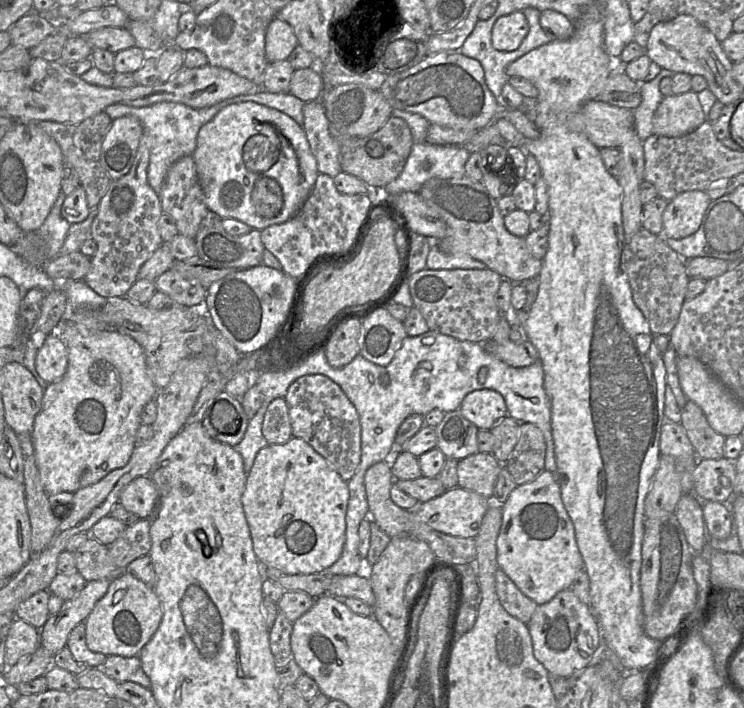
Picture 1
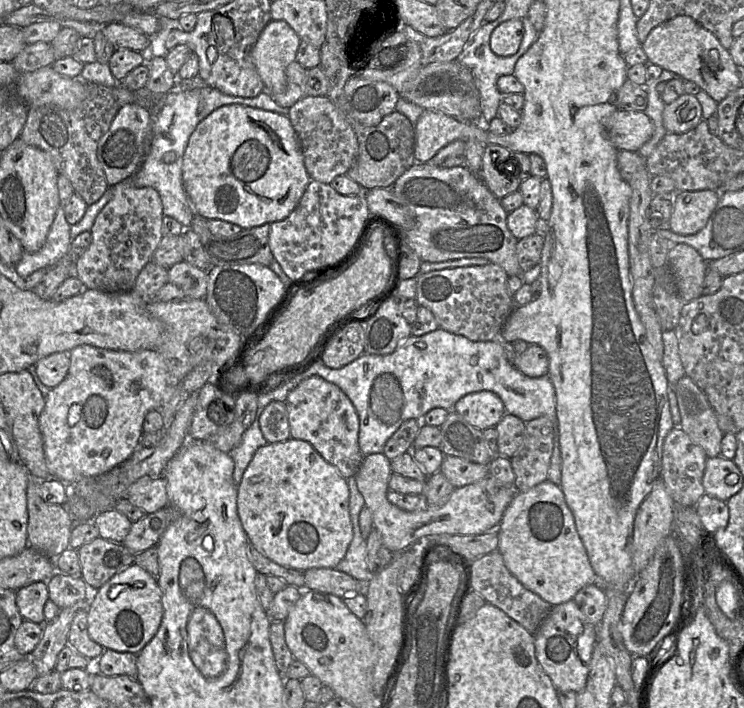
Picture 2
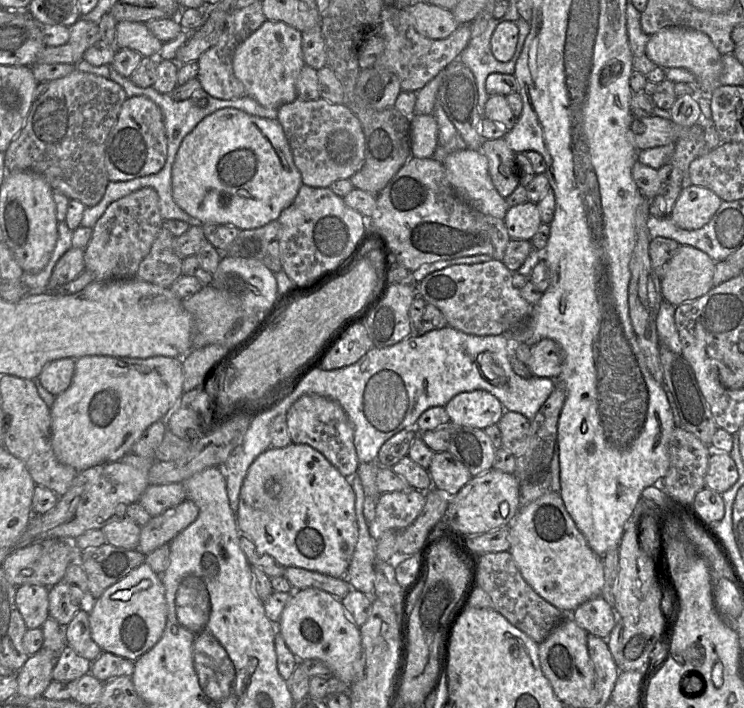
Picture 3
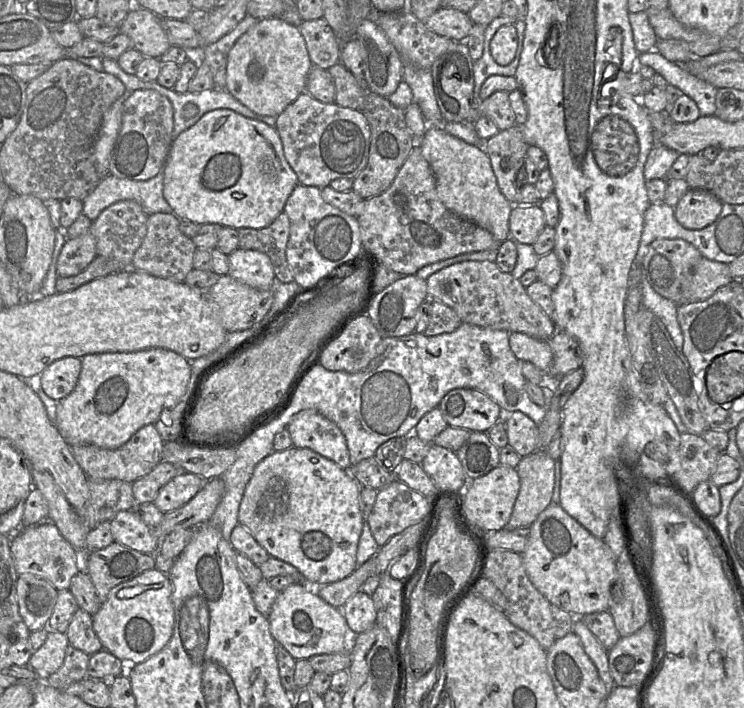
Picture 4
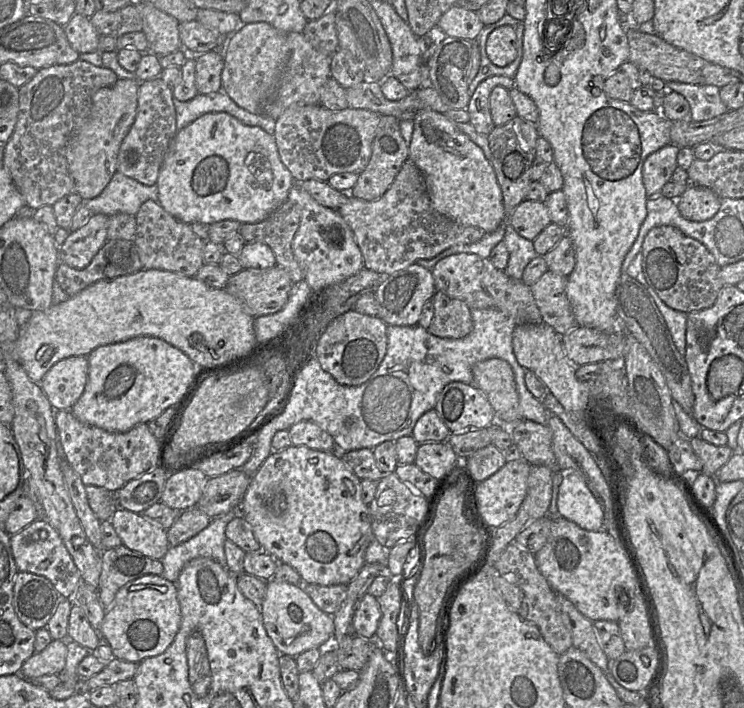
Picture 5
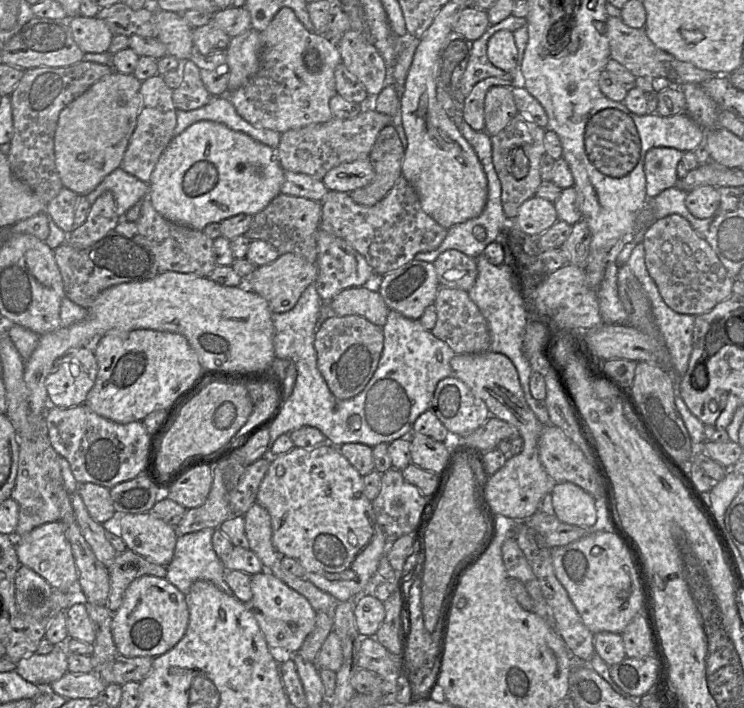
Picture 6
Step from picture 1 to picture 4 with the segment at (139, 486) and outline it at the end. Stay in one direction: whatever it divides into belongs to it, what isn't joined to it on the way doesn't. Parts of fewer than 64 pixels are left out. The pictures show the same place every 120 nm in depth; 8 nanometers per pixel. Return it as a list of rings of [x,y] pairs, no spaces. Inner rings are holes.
[[[185,472],[164,485],[153,504],[164,514],[188,503],[204,486],[206,480],[197,474]]]

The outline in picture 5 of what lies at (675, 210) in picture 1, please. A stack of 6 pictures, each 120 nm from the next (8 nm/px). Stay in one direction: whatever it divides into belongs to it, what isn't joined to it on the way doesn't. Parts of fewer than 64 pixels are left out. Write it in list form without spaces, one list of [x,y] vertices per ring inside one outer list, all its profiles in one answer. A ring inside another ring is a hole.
[[[690,185],[677,199],[677,206],[681,215],[687,220],[703,222],[718,212],[720,199],[708,188]]]

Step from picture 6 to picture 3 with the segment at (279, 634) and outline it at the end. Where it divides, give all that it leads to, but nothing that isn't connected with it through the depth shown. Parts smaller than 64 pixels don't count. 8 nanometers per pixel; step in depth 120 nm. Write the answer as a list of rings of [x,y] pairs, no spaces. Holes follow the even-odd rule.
[[[313,587],[294,590],[276,626],[298,660],[323,661],[331,670],[331,675],[348,685],[348,688],[363,674],[365,657],[360,629],[347,614],[341,599]]]

